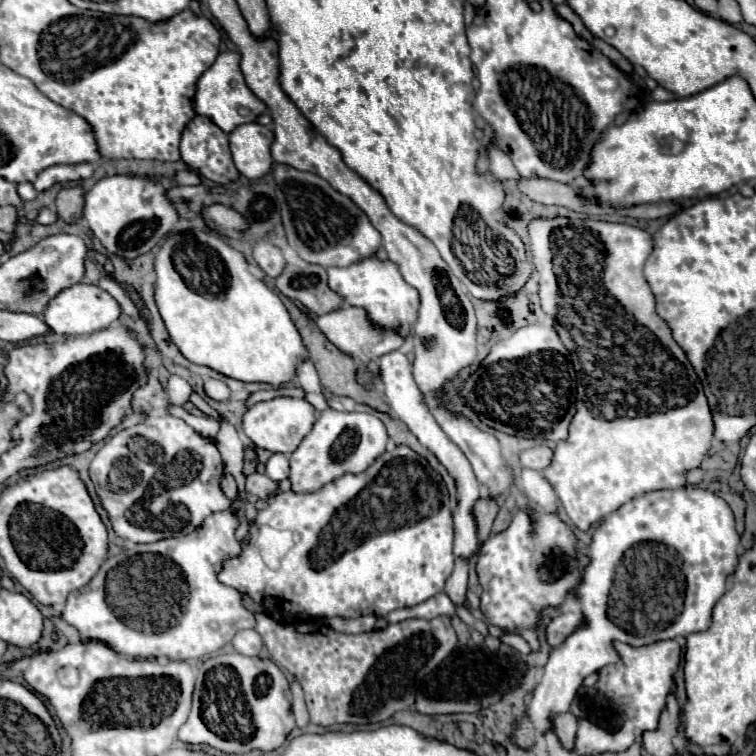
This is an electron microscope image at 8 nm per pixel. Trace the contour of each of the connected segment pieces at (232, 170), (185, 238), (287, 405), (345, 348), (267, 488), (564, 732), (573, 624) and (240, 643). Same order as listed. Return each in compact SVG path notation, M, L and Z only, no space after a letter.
M195 116L187 124L183 138L181 138L181 158L191 170L195 170L197 174L201 174L203 178L207 178L211 182L229 184L229 182L239 178L239 172L237 172L233 158L231 158L231 152L229 152L227 134L221 132L221 128L217 128L211 120L205 120L203 116Z
M203 230L173 234L155 258L155 300L181 354L241 382L281 386L295 382L307 348L281 298L249 272L247 258Z
M273 398L269 402L257 402L245 412L243 430L257 448L291 454L299 446L299 442L311 432L315 418L317 414L313 406L303 398Z
M343 306L339 310L327 312L323 316L319 316L317 320L319 330L329 338L329 342L333 342L341 352L353 356L353 358L361 358L361 362L369 362L375 360L383 354L389 354L393 350L399 350L403 346L401 336L397 336L395 332L381 332L379 328L373 328L365 316L365 312L361 312L361 308L353 308L353 306Z
M253 472L253 474L247 476L247 486L245 486L245 490L247 490L247 500L249 500L251 504L255 504L257 500L263 500L263 498L267 498L269 492L275 490L275 486L277 486L277 482L269 480L265 474Z
M559 714L553 718L553 732L559 738L561 746L569 752L575 752L575 736L577 736L579 722L573 714Z
M567 612L567 614L553 618L545 628L547 644L551 648L557 648L565 640L565 636L569 636L573 628L577 628L577 624L581 624L581 612Z
M239 630L233 640L233 650L239 652L239 654L245 654L245 656L257 656L259 650L263 648L263 642L261 642L261 636L255 632L255 630Z

